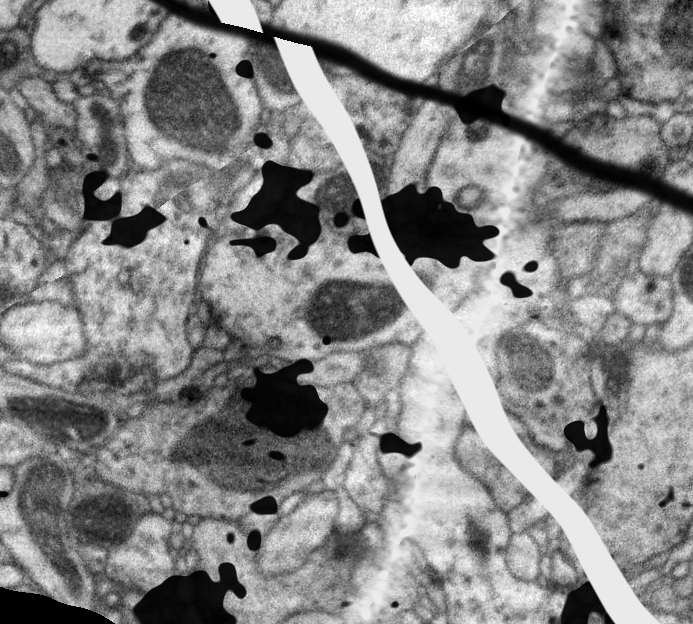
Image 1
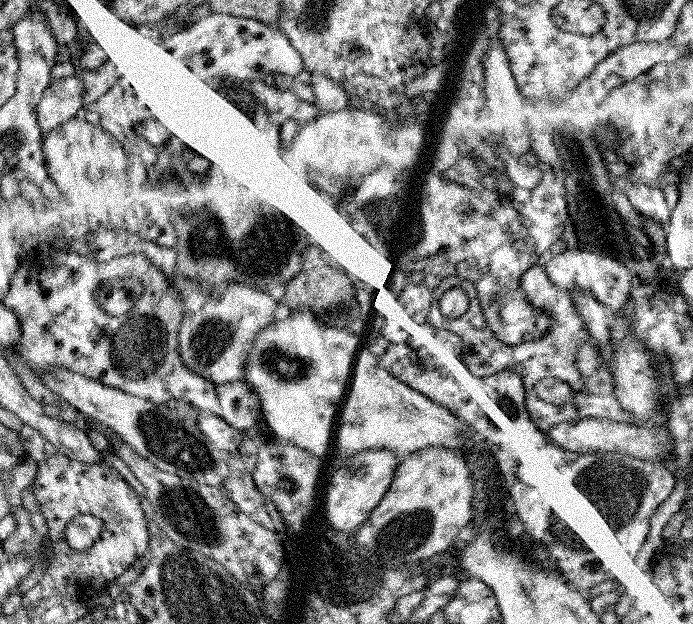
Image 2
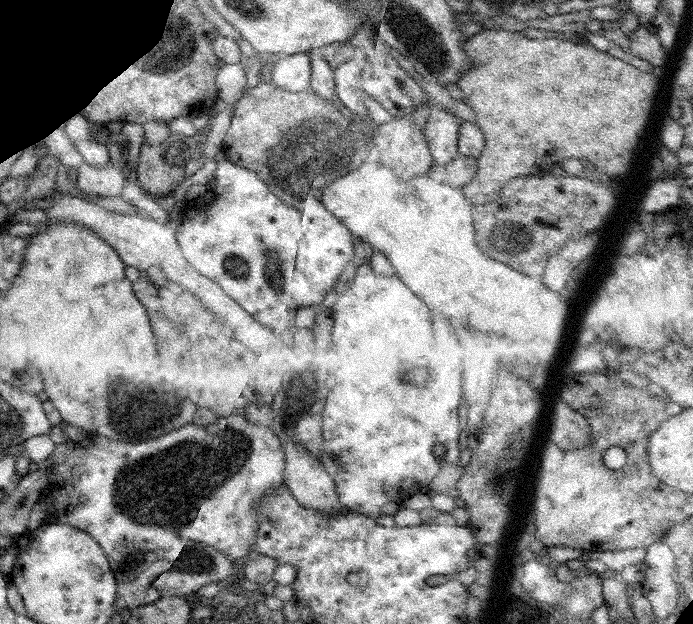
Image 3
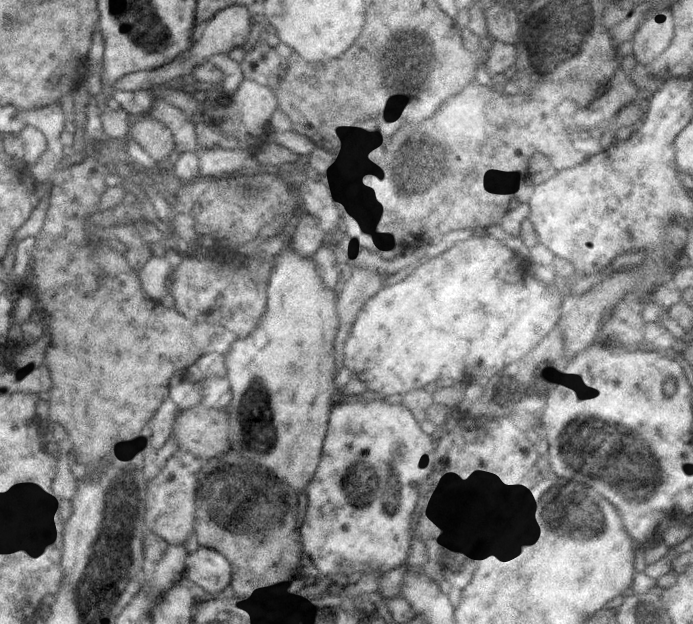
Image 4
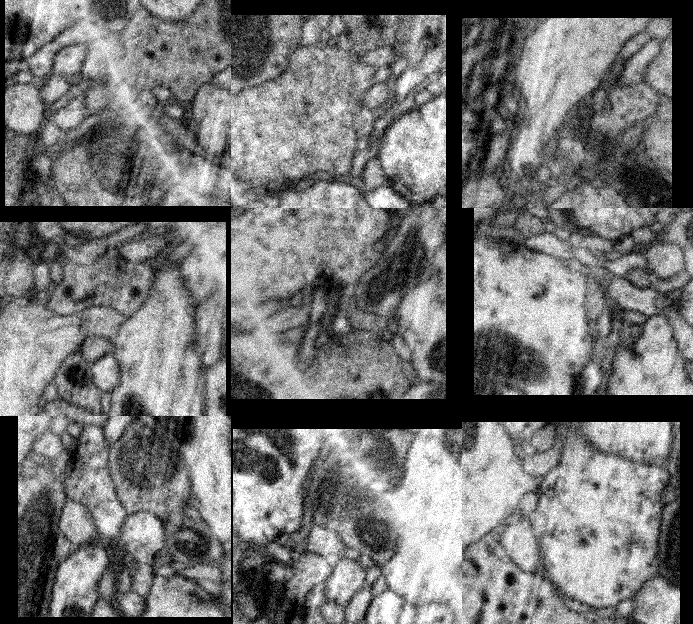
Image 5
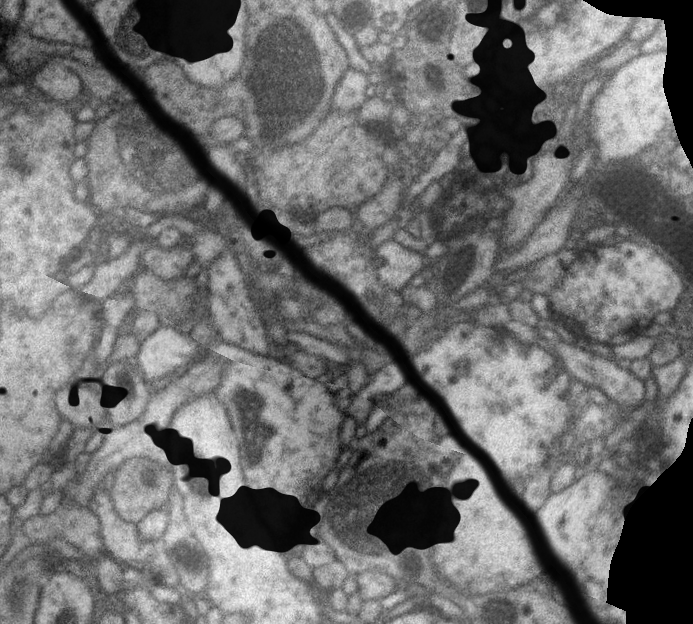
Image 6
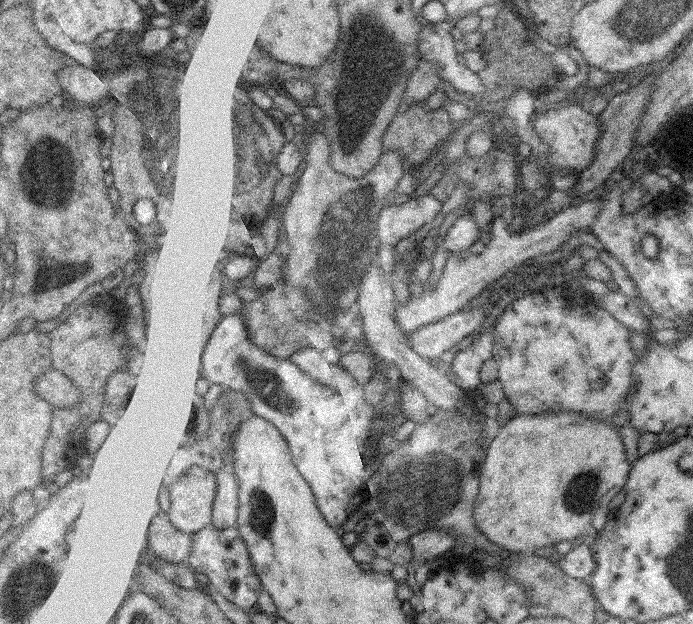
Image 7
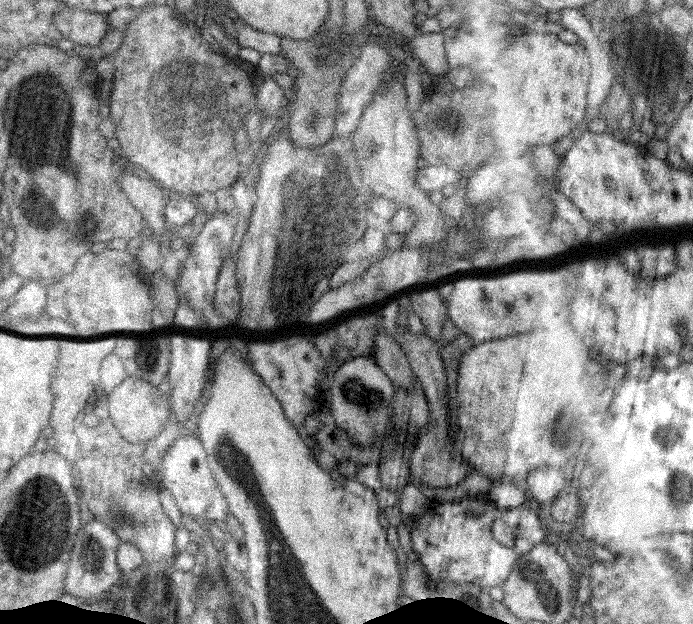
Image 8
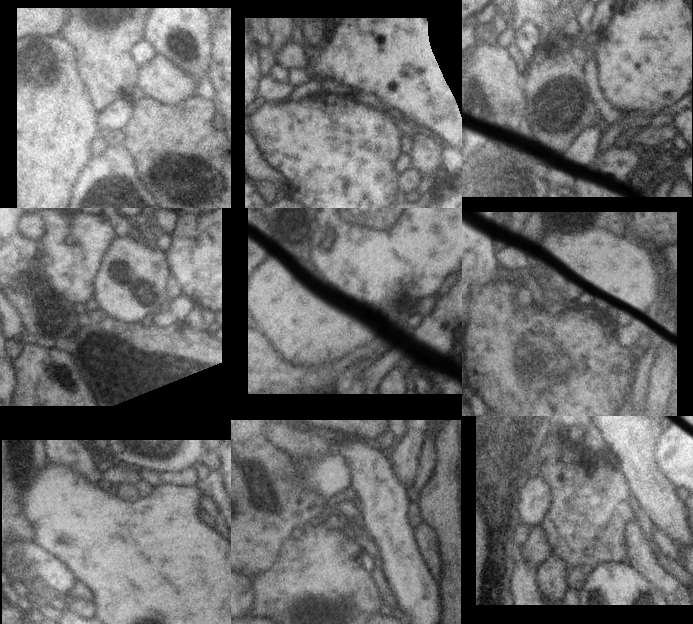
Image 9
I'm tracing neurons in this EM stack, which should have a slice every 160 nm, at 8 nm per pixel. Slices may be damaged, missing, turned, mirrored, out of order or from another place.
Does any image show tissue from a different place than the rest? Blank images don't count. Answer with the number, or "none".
2

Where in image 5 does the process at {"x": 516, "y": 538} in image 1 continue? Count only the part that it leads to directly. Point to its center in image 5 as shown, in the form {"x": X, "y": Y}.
{"x": 20, "y": 108}

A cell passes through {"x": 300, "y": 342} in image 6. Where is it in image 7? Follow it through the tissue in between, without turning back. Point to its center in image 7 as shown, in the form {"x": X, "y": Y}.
{"x": 428, "y": 344}

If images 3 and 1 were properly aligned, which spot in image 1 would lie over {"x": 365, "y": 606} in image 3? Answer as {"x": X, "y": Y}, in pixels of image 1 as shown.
{"x": 112, "y": 290}

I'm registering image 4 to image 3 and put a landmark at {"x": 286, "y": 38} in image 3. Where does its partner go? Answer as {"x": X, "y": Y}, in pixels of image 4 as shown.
{"x": 170, "y": 591}

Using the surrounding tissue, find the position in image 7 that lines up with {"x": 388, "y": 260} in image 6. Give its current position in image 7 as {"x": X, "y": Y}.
{"x": 469, "y": 219}

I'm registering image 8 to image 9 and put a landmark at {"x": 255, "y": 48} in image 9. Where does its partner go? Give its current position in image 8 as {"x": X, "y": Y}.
{"x": 594, "y": 77}

